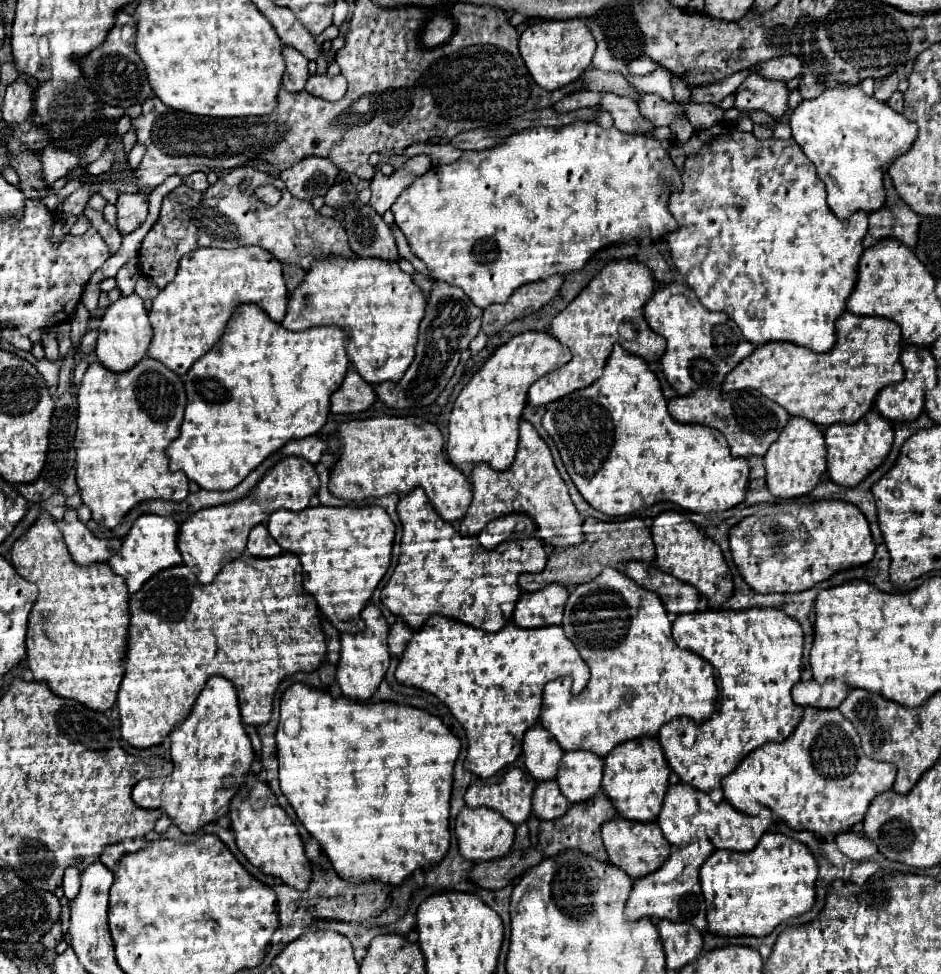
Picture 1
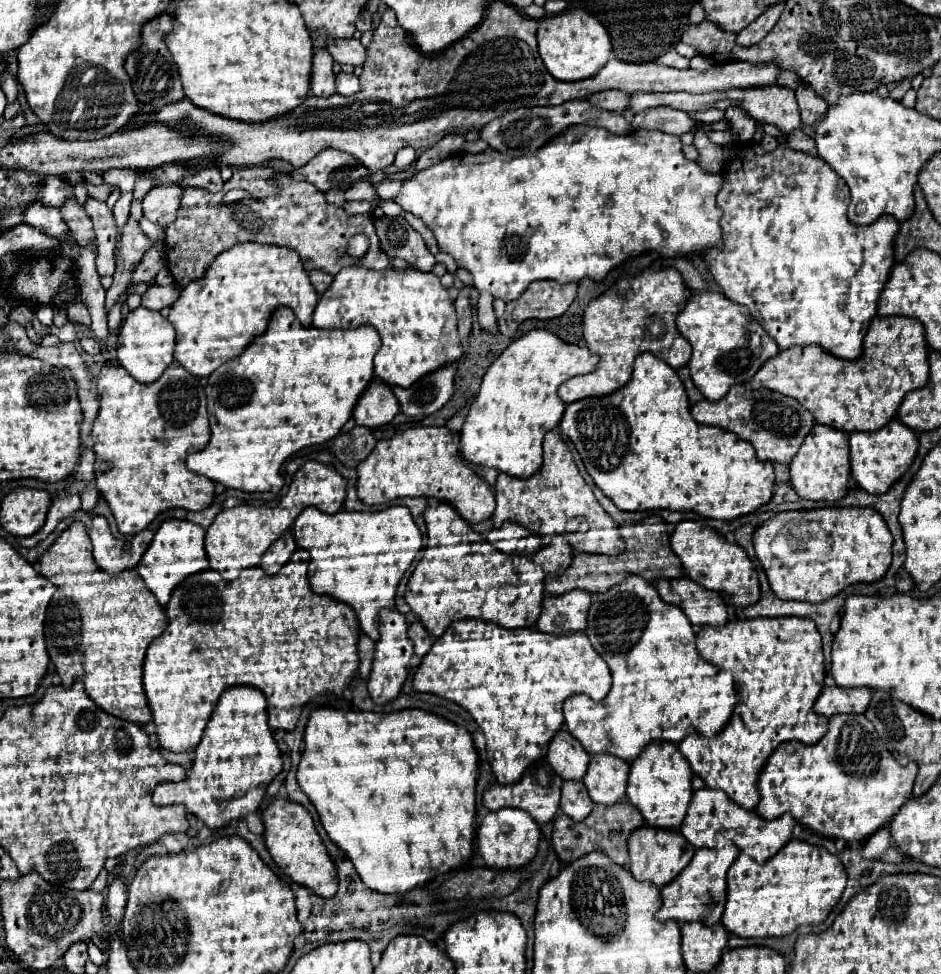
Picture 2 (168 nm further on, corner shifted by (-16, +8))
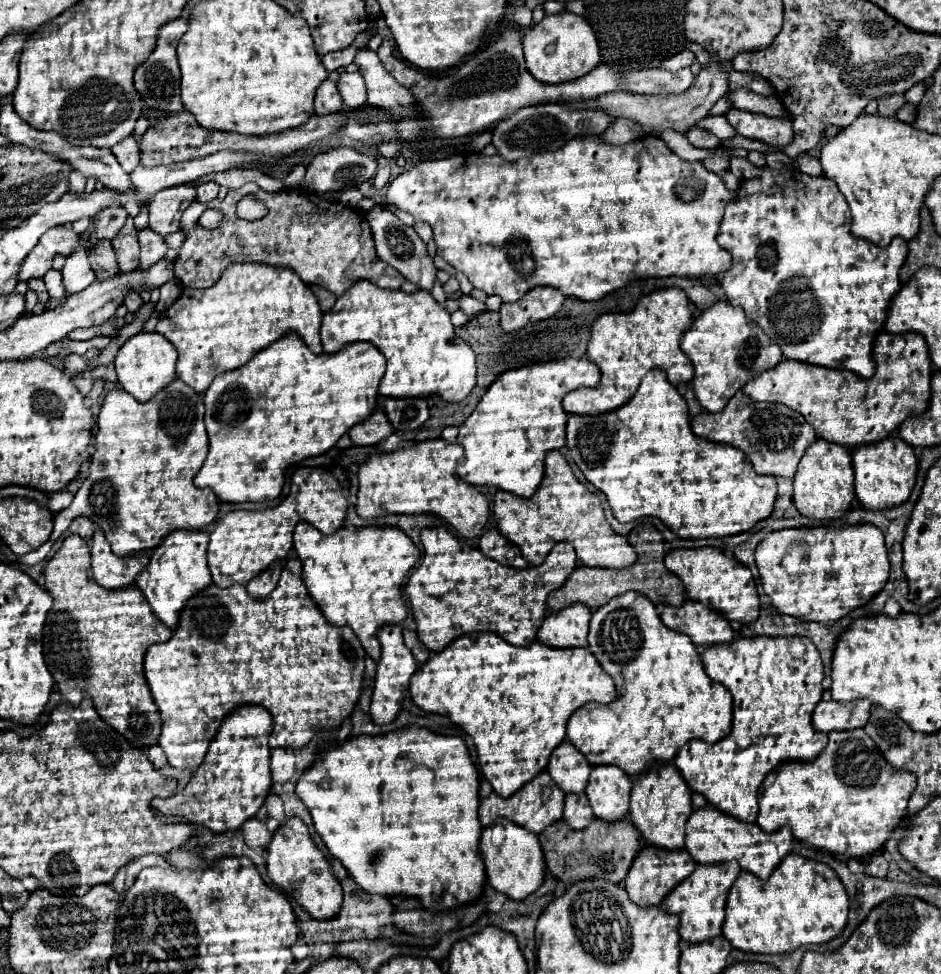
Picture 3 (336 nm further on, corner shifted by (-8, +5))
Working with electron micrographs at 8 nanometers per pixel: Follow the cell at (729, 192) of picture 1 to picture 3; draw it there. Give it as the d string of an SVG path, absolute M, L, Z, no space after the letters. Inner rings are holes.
M760 167L760 177L744 181L736 197L726 203L716 241L732 255L732 265L720 275L728 303L742 307L746 317L758 323L764 333L780 345L786 359L798 359L812 365L848 369L860 377L874 373L870 357L872 341L882 331L890 299L900 289L898 271L904 263L908 245L894 237L888 247L876 247L870 241L850 233L852 218L847 201L832 179L812 177L796 169L776 171Z

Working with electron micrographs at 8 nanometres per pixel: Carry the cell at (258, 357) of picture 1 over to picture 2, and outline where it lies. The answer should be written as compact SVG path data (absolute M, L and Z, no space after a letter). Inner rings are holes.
M278 308L272 314L268 330L258 336L248 350L208 376L206 396L212 438L202 452L196 452L186 460L188 470L220 482L226 488L278 494L284 486L280 474L284 460L306 446L334 438L348 422L358 398L374 380L372 358L376 350L380 350L380 336L372 326L348 330L304 328L290 308Z

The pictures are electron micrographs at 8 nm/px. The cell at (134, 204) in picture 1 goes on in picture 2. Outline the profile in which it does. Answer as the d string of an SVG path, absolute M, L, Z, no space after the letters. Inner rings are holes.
M168 184L168 186L156 186L152 188L146 198L142 200L144 218L158 226L168 226L176 220L176 212L180 208L180 198L184 194L184 188L180 184Z

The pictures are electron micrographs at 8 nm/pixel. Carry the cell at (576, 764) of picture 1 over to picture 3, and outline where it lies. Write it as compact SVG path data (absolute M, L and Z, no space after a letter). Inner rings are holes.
M594 765L586 785L590 807L598 819L618 821L628 813L632 779L616 765Z

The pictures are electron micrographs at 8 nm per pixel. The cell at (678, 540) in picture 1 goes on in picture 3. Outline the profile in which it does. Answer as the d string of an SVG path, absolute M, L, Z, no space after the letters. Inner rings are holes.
M698 547L698 549L672 549L666 555L666 567L678 575L688 591L688 597L708 605L710 609L722 613L730 621L750 623L758 617L760 603L754 577L748 567L742 567L734 557L728 557L718 547Z

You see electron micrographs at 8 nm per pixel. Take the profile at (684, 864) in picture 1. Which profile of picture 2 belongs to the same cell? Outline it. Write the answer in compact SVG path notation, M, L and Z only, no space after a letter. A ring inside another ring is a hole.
M732 844L724 846L722 850L712 850L712 848L696 850L692 862L680 872L680 876L660 890L662 908L658 910L656 918L660 922L676 920L680 924L684 922L700 922L704 926L718 924L726 906L726 872L736 860L738 852L740 850Z

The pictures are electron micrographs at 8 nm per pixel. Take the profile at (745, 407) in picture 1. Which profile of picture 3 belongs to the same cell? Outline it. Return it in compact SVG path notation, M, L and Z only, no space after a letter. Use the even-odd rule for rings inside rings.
M738 391L720 413L702 411L700 415L692 417L690 425L698 437L742 449L756 473L780 475L788 479L794 477L796 465L804 455L804 449L816 439L814 429L800 413L780 403L744 403L744 391Z

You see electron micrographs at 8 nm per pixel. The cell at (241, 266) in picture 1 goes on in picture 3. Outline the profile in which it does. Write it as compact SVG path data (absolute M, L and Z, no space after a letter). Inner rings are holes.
M234 263L226 267L216 285L208 289L182 289L180 297L160 315L156 331L162 333L178 351L178 361L176 361L178 379L182 379L198 393L204 393L218 373L248 363L254 353L280 339L282 333L286 331L296 331L314 353L322 353L318 335L320 317L322 311L318 307L314 293L304 281L300 281L300 277L296 277L292 269L272 267L264 263L250 263L250 265Z

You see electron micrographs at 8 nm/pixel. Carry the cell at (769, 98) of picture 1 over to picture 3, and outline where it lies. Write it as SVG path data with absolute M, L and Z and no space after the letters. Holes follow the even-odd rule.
M732 107L724 113L724 117L740 135L748 139L760 139L772 147L782 149L792 141L792 135L794 135L790 115L786 109L784 113L786 115L782 117L766 117L762 113L750 113L750 111Z

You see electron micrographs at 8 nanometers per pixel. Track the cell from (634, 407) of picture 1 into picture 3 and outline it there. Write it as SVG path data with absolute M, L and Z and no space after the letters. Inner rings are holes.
M650 369L636 393L622 407L598 415L568 415L566 447L584 477L606 495L620 523L652 515L662 519L680 537L688 539L724 537L752 529L774 509L774 499L778 495L776 479L754 473L740 449L696 437L688 419L686 401L668 381L666 373L662 369Z

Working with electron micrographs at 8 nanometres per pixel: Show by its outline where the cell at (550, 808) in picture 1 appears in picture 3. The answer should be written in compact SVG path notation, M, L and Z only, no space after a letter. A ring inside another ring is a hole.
M570 793L570 795L566 795L562 819L572 829L584 829L594 819L594 813L592 813L592 809L588 805L586 793Z

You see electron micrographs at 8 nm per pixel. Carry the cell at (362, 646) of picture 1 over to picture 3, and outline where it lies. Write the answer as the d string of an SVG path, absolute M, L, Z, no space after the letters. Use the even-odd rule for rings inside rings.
M382 625L378 629L378 641L382 645L382 657L378 661L378 669L376 669L376 677L374 677L370 715L372 715L374 723L382 725L382 723L390 723L398 715L404 691L408 689L408 681L410 681L412 673L416 671L416 661L414 661L410 649L406 649L406 645L404 645L402 625Z

